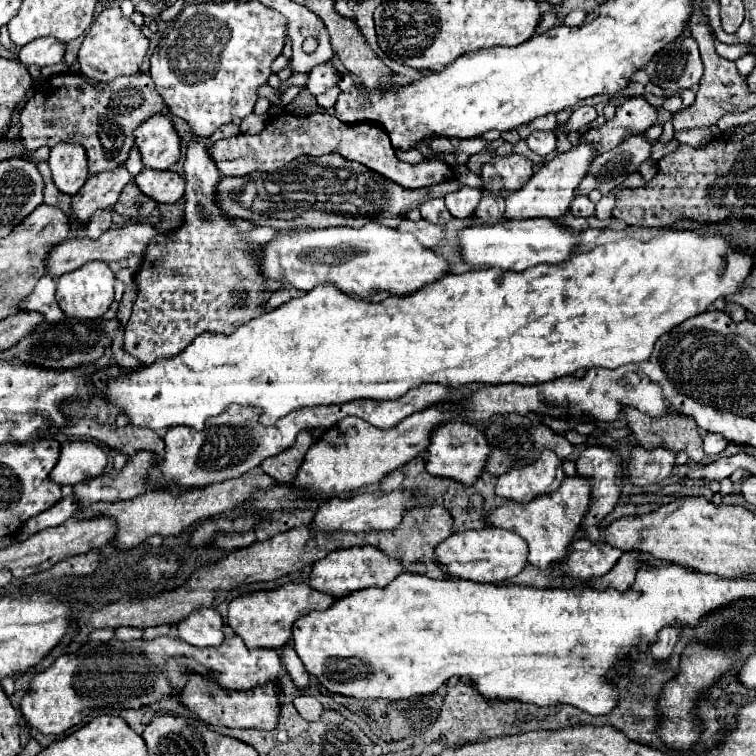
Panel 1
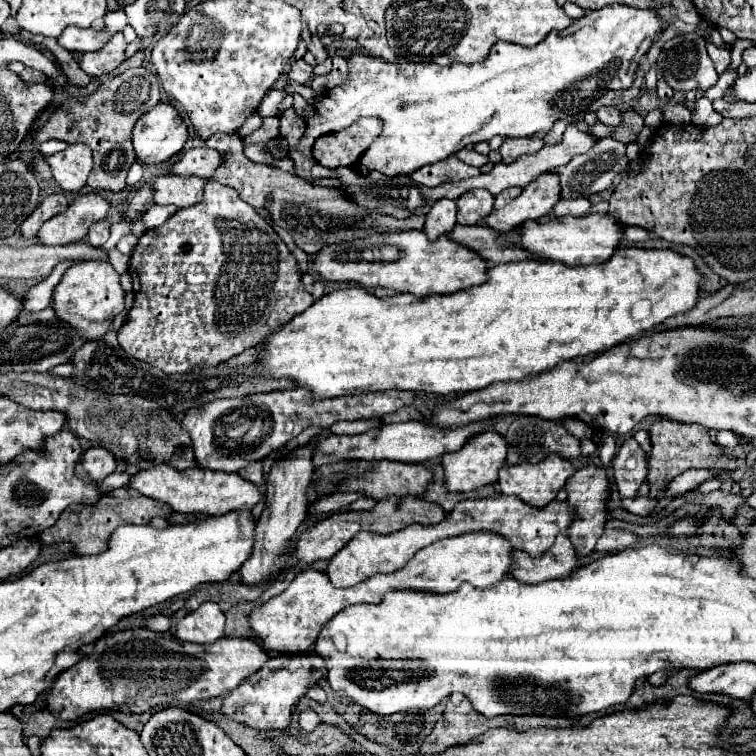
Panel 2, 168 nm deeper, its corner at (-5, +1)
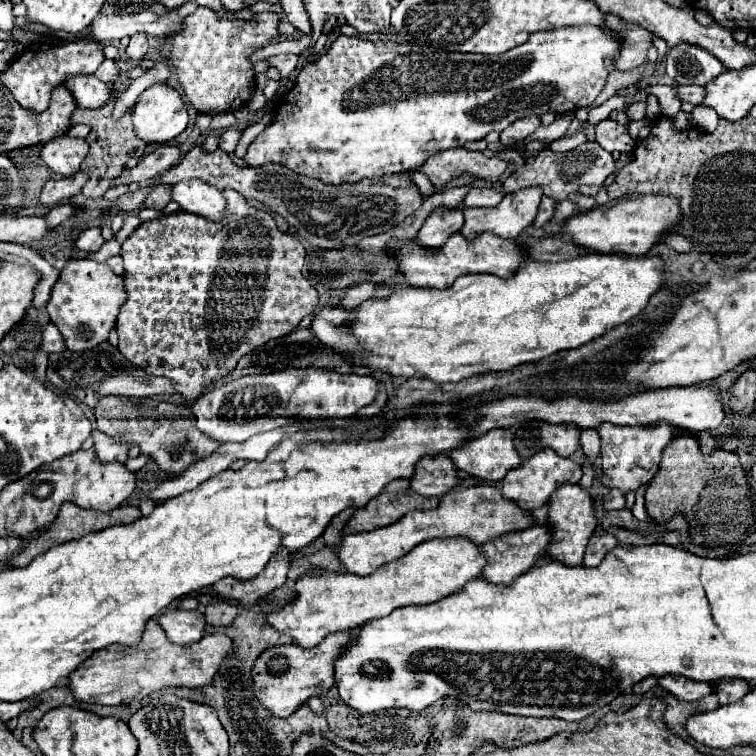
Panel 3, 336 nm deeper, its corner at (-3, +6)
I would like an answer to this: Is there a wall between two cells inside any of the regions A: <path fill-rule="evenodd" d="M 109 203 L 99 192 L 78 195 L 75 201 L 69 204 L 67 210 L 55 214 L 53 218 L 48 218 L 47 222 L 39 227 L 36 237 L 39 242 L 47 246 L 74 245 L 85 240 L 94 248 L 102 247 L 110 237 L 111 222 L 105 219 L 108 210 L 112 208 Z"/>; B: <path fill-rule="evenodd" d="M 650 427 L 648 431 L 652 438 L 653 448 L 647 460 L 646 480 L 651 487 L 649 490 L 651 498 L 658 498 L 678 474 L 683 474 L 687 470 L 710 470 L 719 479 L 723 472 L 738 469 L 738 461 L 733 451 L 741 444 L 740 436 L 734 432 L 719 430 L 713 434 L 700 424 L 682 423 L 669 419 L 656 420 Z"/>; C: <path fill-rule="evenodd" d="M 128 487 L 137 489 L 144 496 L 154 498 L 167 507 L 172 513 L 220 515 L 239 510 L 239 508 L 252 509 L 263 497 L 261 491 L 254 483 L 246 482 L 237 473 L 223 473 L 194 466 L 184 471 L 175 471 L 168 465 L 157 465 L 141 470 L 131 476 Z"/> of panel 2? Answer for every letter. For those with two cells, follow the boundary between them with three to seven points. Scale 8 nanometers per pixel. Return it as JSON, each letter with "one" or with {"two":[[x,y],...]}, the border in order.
{"A":{"two":[[104,219],[95,221],[89,227],[85,239]]},"B":{"two":[[714,434],[714,440],[726,450],[732,452]]},"C":"one"}

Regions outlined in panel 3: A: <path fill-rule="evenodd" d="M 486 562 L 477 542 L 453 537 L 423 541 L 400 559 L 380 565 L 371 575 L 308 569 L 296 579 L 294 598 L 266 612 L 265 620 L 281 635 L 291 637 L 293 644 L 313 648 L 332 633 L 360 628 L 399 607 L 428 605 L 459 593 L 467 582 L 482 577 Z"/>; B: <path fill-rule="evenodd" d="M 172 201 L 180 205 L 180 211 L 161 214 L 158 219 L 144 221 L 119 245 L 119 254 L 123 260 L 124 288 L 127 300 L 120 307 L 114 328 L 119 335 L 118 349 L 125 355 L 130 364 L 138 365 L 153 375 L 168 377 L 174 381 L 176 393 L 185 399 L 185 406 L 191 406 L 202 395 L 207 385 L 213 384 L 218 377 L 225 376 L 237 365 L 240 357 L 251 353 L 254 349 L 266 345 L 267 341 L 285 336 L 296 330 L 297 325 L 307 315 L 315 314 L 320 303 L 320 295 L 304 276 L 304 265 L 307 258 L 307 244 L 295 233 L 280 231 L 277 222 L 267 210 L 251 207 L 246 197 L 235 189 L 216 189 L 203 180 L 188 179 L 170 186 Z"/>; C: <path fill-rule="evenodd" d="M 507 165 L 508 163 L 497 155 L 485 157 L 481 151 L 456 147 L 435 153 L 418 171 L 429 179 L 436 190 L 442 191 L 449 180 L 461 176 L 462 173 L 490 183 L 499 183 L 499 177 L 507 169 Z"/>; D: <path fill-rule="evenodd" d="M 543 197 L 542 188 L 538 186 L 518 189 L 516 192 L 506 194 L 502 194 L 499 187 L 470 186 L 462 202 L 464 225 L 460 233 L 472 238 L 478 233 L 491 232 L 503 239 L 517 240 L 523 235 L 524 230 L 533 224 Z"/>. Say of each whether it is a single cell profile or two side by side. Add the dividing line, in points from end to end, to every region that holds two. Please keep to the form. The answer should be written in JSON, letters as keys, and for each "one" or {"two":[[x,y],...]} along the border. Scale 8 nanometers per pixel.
{"A":"one","B":{"two":[[222,190],[225,206],[221,219],[215,221],[195,212],[181,210]]},"C":"one","D":{"two":[[504,194],[495,206],[462,208]]}}

